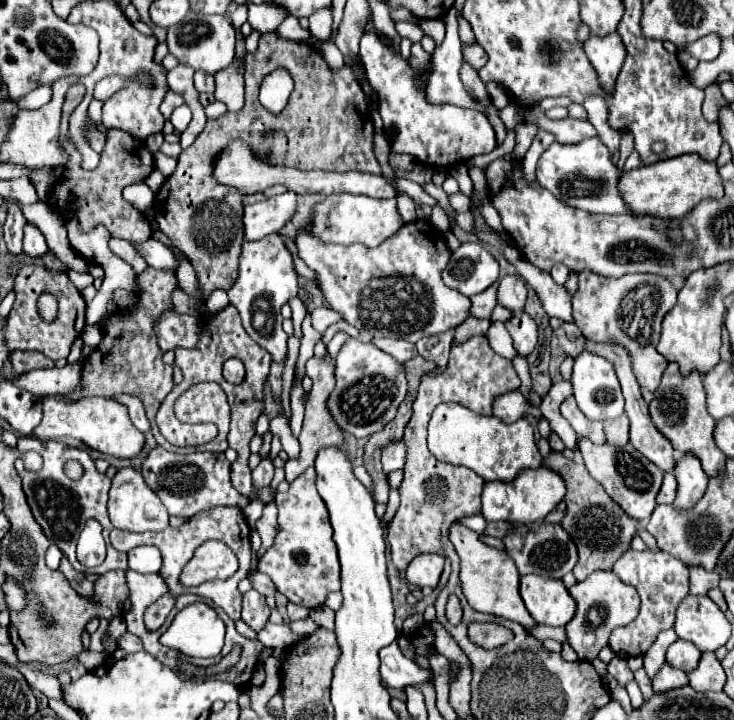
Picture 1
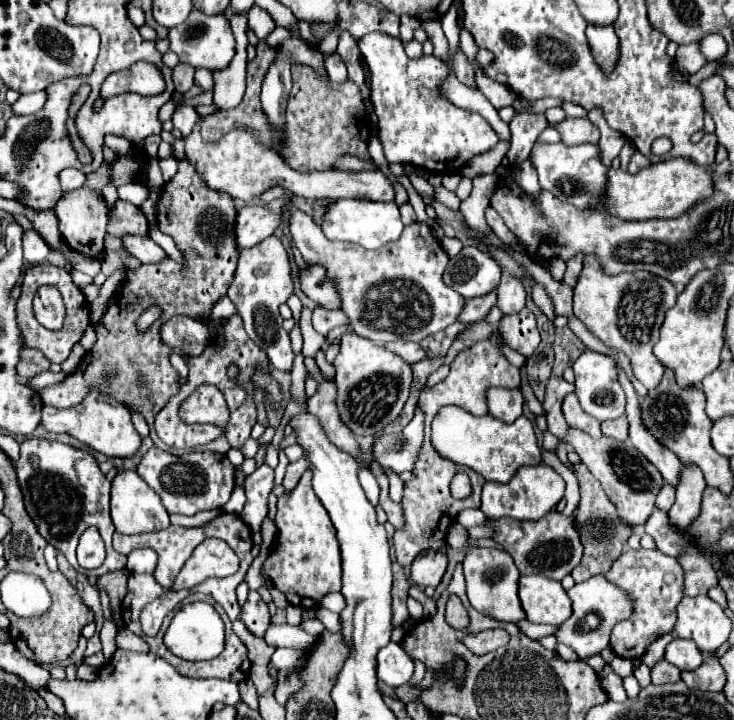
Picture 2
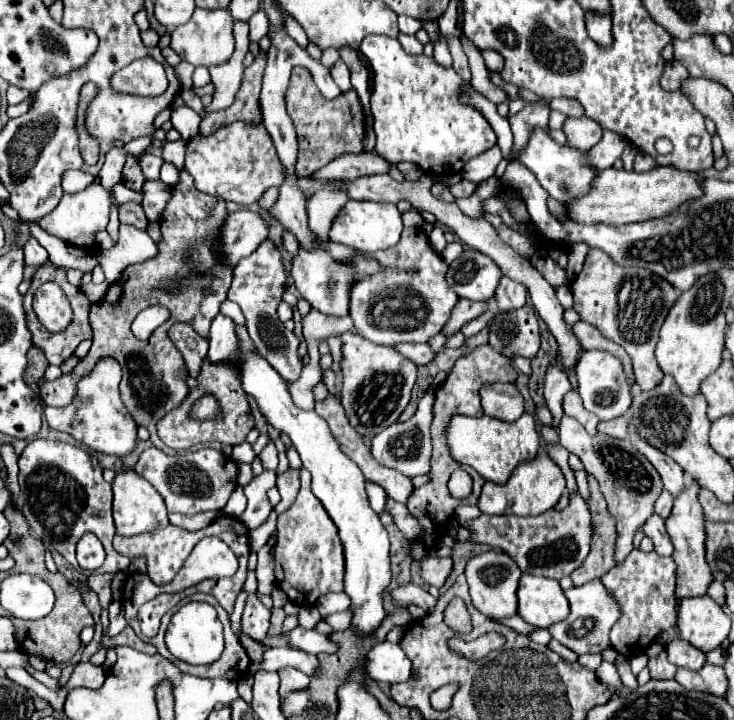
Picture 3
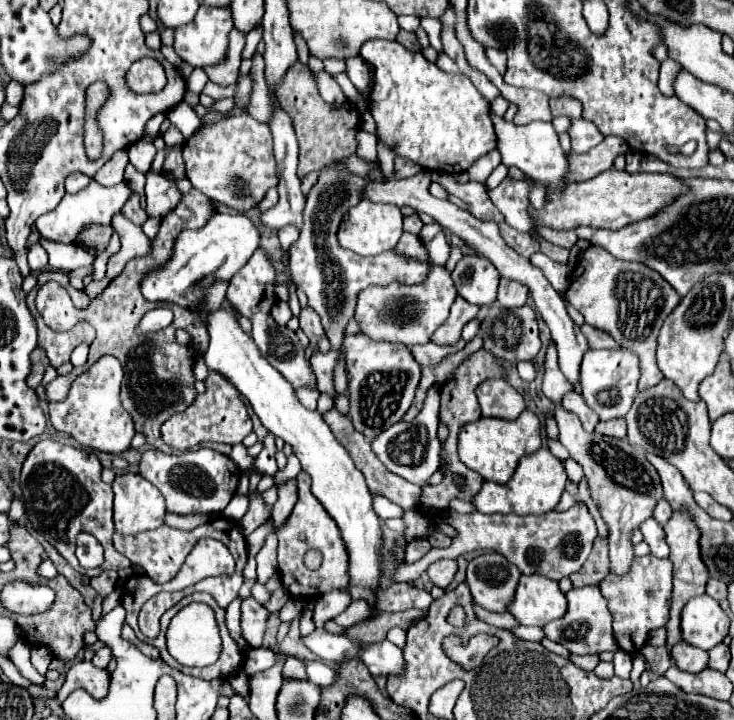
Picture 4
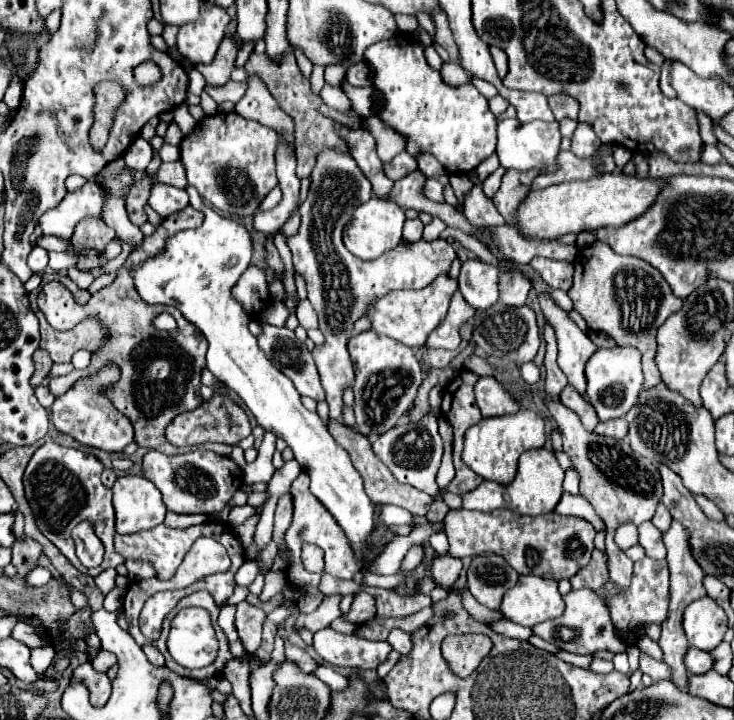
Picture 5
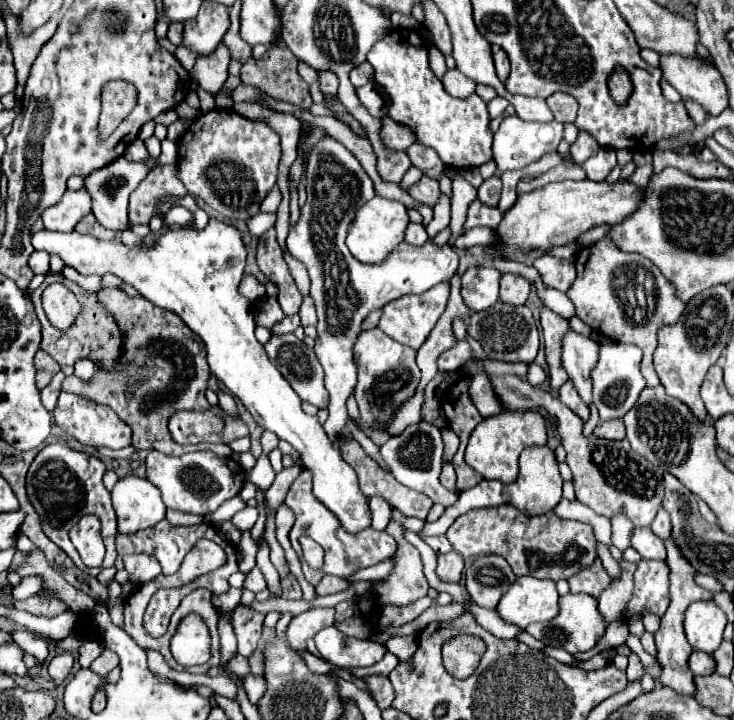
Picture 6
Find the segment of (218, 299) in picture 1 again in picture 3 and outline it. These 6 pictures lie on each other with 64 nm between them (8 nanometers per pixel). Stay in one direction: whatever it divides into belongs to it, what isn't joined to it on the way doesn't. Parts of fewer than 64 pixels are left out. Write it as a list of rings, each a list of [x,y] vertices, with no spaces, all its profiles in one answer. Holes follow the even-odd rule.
[[[226,300],[226,302],[220,306],[220,312],[222,312],[224,316],[230,316],[236,324],[244,324],[244,316],[242,316],[240,308],[238,308],[234,302],[230,302],[230,300]]]

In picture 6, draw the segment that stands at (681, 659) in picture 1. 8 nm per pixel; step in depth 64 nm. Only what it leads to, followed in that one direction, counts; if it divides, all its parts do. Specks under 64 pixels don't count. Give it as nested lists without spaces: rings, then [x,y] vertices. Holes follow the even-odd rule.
[[[694,650],[688,658],[688,666],[690,670],[694,672],[694,676],[706,676],[706,674],[712,674],[714,668],[716,668],[716,662],[710,654],[706,652],[700,652],[700,650]]]

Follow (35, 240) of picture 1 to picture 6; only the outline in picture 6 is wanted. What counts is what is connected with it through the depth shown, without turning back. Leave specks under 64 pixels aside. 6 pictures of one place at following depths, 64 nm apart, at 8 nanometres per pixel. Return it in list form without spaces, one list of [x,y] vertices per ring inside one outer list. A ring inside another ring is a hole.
[[[32,252],[28,264],[30,264],[30,268],[32,268],[34,274],[48,274],[48,270],[50,270],[48,260],[50,260],[48,252]]]

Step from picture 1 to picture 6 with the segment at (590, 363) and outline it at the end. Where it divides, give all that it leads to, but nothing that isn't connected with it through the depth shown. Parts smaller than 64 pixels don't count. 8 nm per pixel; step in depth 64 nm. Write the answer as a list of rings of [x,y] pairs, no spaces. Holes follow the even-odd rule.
[[[618,342],[600,344],[600,358],[592,368],[592,384],[594,384],[592,404],[596,406],[602,422],[622,418],[636,404],[642,388],[646,386],[646,380],[640,372],[640,360],[642,350],[634,344],[618,344]]]

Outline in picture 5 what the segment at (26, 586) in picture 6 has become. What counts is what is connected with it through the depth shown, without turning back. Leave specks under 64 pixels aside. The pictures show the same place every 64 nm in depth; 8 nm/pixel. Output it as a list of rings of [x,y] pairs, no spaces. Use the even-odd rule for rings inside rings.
[[[37,566],[26,577],[27,587],[41,587],[52,579],[51,573],[46,568]]]

